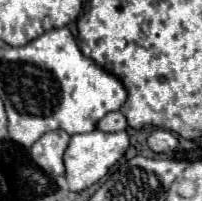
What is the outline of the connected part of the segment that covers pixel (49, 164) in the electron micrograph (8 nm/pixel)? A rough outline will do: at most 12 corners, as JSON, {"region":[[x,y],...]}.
{"region":[[69,134],[41,136],[31,146],[31,160],[47,176],[65,176],[63,154]]}

